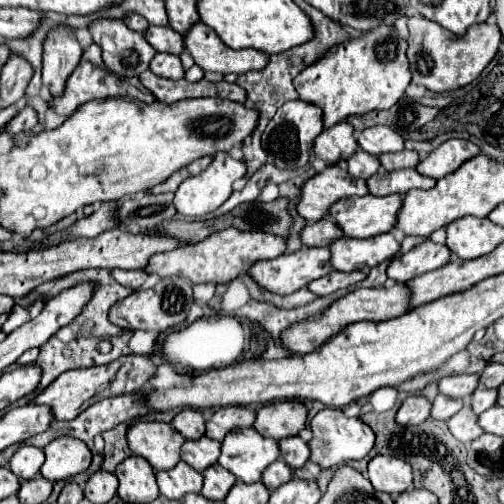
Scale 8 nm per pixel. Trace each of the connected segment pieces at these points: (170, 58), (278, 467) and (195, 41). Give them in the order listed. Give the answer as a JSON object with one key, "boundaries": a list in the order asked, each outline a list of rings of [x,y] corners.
{"boundaries":[[[[157,52],[151,60],[151,72],[155,72],[157,76],[163,76],[163,78],[173,78],[173,80],[179,80],[185,76],[185,70],[181,66],[181,60],[179,56],[175,54],[161,54]]],[[[281,458],[275,460],[275,464],[267,466],[263,472],[263,484],[267,486],[269,492],[277,490],[281,484],[285,484],[289,480],[291,480],[291,468]]],[[[203,22],[193,24],[189,32],[183,36],[183,42],[185,42],[185,50],[191,54],[195,64],[205,72],[245,74],[249,70],[263,68],[269,60],[265,52],[259,52],[255,48],[231,50]]]]}

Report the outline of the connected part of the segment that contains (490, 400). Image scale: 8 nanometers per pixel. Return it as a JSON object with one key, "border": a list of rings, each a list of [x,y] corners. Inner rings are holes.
{"border":[[[477,388],[473,394],[471,394],[471,408],[475,414],[481,414],[485,412],[487,408],[491,408],[493,404],[497,402],[497,390],[487,390],[487,388]]]}

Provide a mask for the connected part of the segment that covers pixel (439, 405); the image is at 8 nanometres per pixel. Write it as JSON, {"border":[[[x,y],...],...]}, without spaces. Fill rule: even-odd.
{"border":[[[437,394],[437,398],[433,400],[433,408],[431,408],[431,418],[435,420],[449,420],[455,412],[459,412],[463,406],[463,400],[459,398],[449,398],[443,394]]]}

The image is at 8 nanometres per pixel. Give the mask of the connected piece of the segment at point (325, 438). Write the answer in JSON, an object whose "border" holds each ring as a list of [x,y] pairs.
{"border":[[[337,408],[319,410],[311,420],[311,430],[313,430],[313,440],[309,442],[311,462],[319,464],[321,470],[341,466],[349,460],[361,460],[375,446],[375,432],[361,418],[347,418],[343,410]]]}

